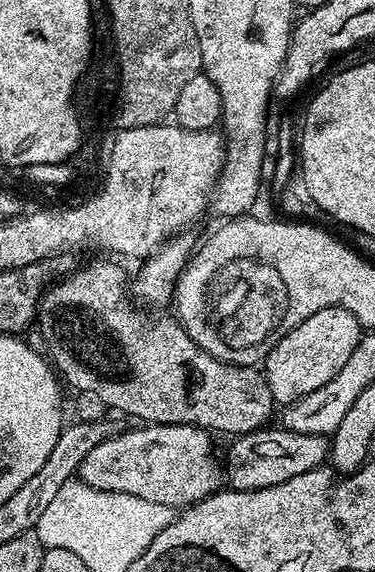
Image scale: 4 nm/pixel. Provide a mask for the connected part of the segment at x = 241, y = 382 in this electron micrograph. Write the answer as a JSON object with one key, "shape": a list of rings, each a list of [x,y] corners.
{"shape":[[[88,263],[84,267],[84,271],[76,271],[64,283],[61,291],[45,290],[40,297],[40,305],[38,308],[38,327],[40,323],[40,335],[44,338],[44,343],[48,346],[46,350],[47,358],[50,360],[51,366],[58,372],[59,378],[65,384],[76,387],[77,392],[95,392],[104,402],[105,408],[121,411],[124,415],[133,415],[136,421],[143,421],[145,424],[154,423],[185,423],[191,427],[202,427],[209,433],[217,433],[216,431],[225,431],[228,437],[239,437],[249,435],[252,431],[258,431],[269,426],[268,418],[272,415],[272,410],[278,407],[275,397],[270,393],[270,385],[265,377],[263,370],[256,367],[239,367],[233,363],[223,363],[214,357],[210,357],[210,353],[206,353],[202,348],[188,336],[183,327],[175,322],[167,323],[164,319],[151,319],[148,315],[139,315],[136,311],[131,311],[124,304],[123,295],[126,295],[126,279],[124,283],[124,271],[116,263]]]}

